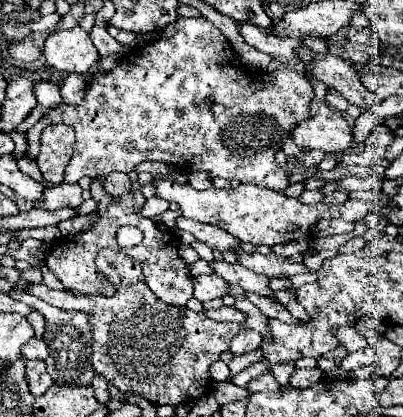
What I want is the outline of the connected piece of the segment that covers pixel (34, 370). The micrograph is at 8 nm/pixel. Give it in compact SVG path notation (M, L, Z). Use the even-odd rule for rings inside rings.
M36 359L36 361L26 361L26 381L30 387L32 395L42 395L54 381L52 377L46 373L46 363Z

